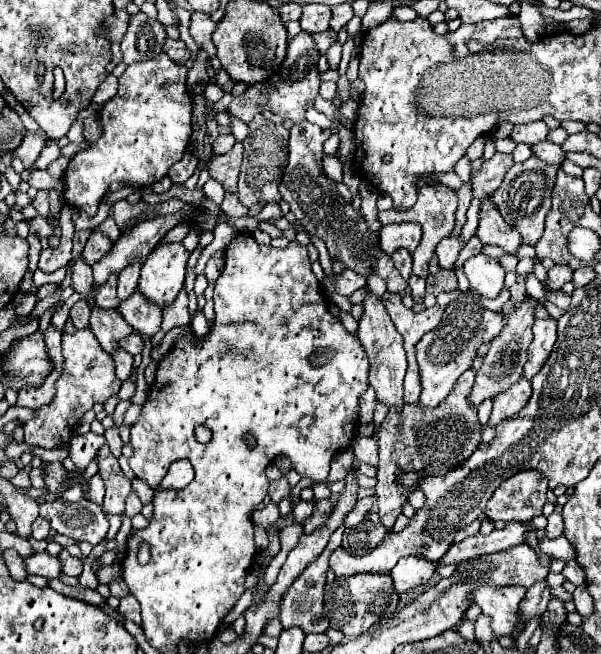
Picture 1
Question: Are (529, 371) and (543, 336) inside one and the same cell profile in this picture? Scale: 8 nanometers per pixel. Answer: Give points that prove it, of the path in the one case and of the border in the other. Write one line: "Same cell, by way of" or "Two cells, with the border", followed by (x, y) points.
Same cell, by way of (530, 370), (536, 347)

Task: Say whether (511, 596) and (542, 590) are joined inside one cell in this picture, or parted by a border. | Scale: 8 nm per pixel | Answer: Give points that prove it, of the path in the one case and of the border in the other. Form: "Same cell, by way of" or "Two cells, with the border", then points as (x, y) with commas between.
Two cells, with the border (520, 627), (518, 619), (519, 604), (525, 597), (527, 588)

